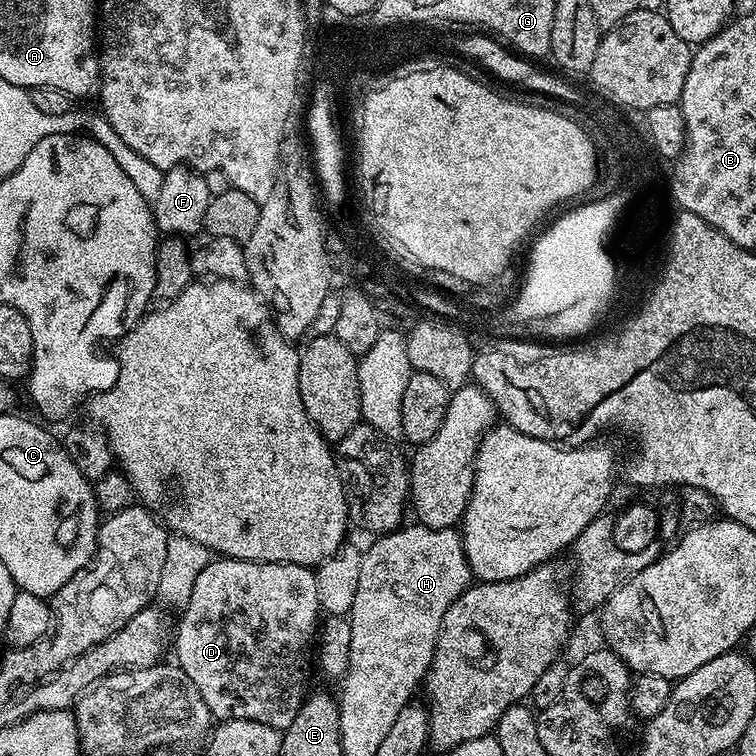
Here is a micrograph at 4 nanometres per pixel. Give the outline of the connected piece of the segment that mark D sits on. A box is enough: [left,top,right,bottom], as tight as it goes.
[174,558,321,729]

